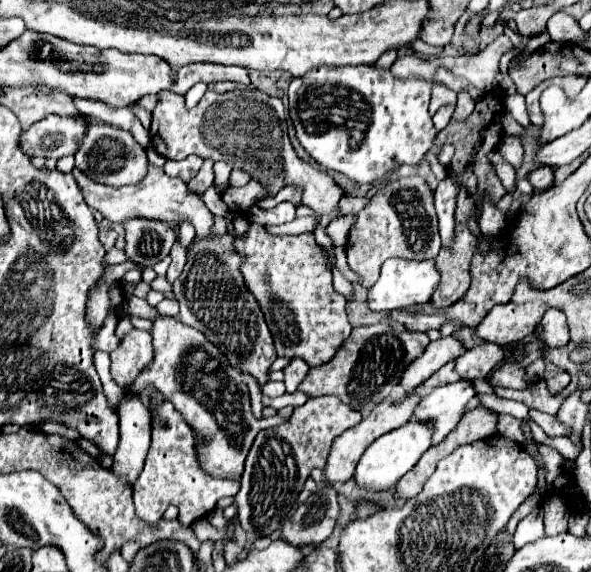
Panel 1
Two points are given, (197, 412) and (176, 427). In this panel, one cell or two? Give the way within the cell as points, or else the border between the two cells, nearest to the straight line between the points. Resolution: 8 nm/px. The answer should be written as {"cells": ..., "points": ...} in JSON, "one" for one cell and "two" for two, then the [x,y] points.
{"cells":"two","points":[[167,400],[174,404],[174,407],[193,427],[199,442]]}

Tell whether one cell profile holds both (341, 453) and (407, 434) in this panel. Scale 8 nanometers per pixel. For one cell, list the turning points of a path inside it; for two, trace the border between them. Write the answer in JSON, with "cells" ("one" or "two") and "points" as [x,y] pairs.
{"cells":"two","points":[[353,477],[358,461],[362,458],[364,451],[378,437],[391,433],[394,429],[399,429],[411,420]]}

